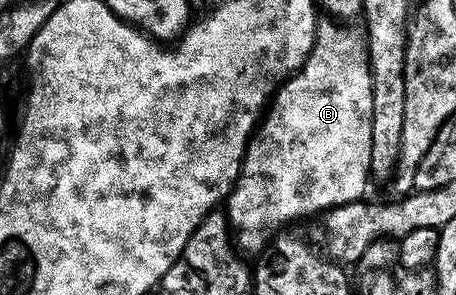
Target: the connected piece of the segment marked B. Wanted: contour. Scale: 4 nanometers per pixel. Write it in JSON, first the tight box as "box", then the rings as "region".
{"box":[225,20,373,255],"region":[[[323,20],[318,23],[315,35],[315,47],[309,52],[303,67],[296,74],[292,74],[282,86],[276,89],[256,131],[251,135],[251,143],[243,157],[243,163],[239,169],[239,178],[234,188],[225,199],[225,213],[227,221],[234,231],[233,242],[244,255],[258,255],[267,243],[274,239],[275,235],[284,229],[286,222],[295,222],[298,218],[307,218],[310,214],[318,215],[326,212],[333,206],[344,206],[350,202],[360,201],[367,190],[369,183],[369,148],[371,147],[371,117],[373,116],[373,84],[371,83],[371,69],[367,63],[367,44],[359,34],[347,24],[340,24],[335,20]]]}

